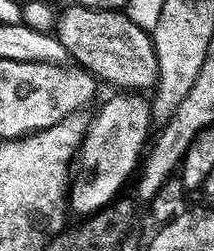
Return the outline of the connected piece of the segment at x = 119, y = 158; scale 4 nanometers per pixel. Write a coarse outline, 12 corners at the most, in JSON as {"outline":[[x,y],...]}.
{"outline":[[113,94],[88,121],[69,189],[94,214],[122,195],[147,146],[151,104]]}

